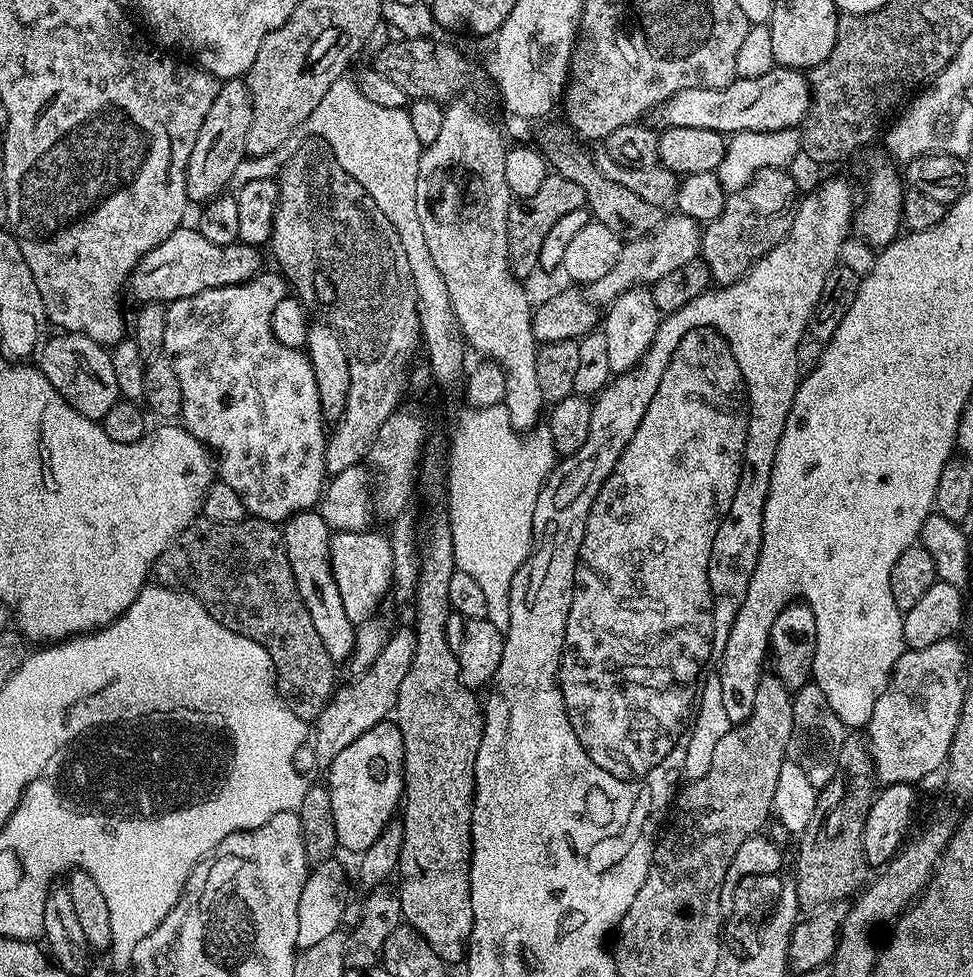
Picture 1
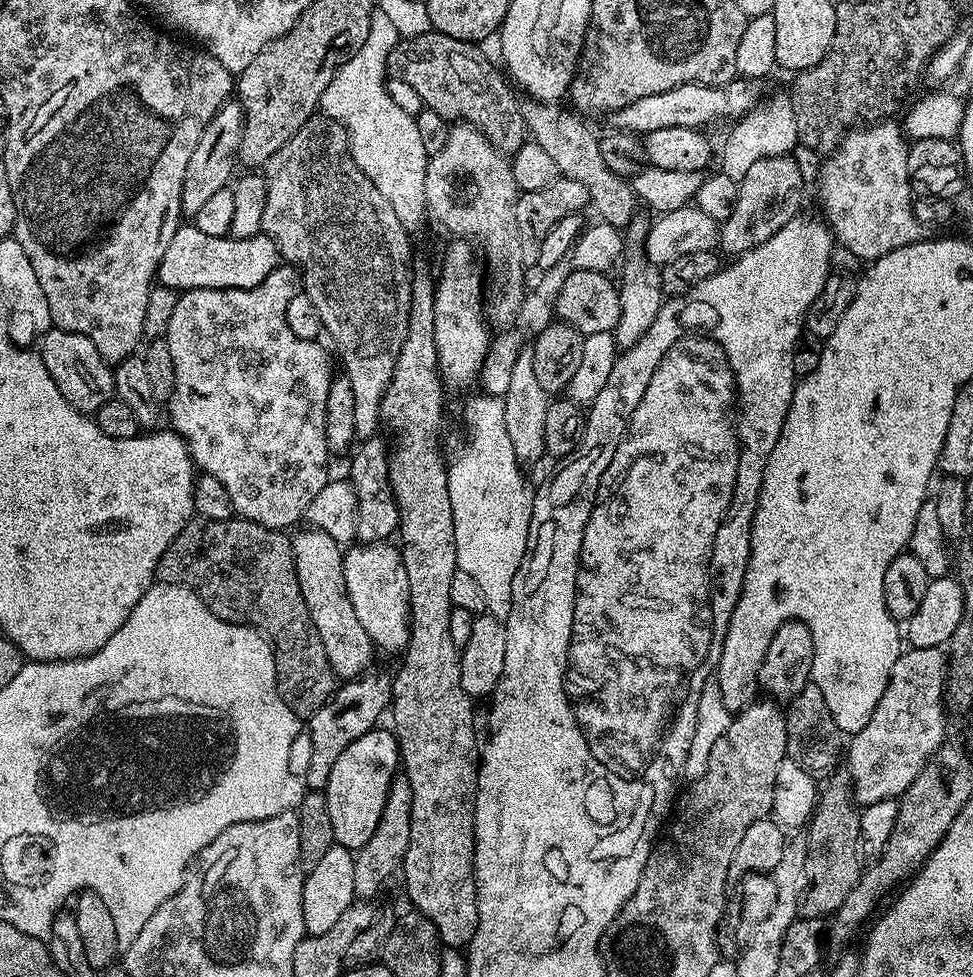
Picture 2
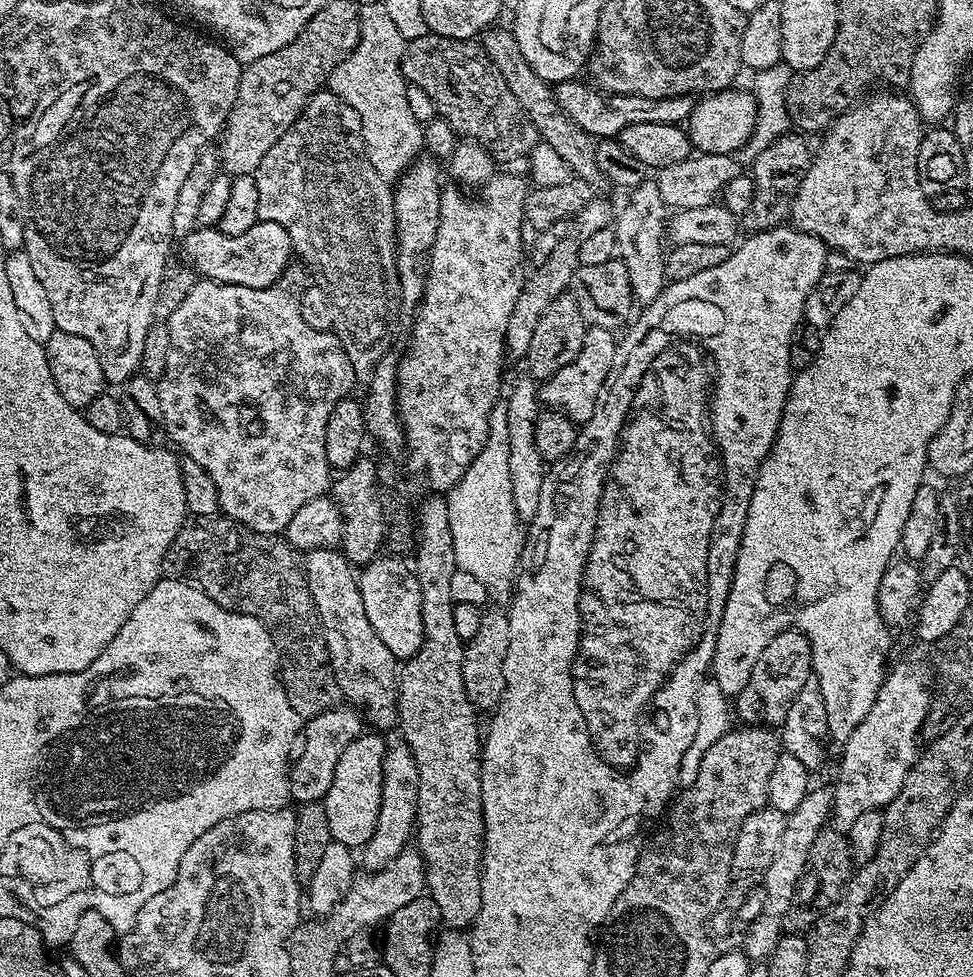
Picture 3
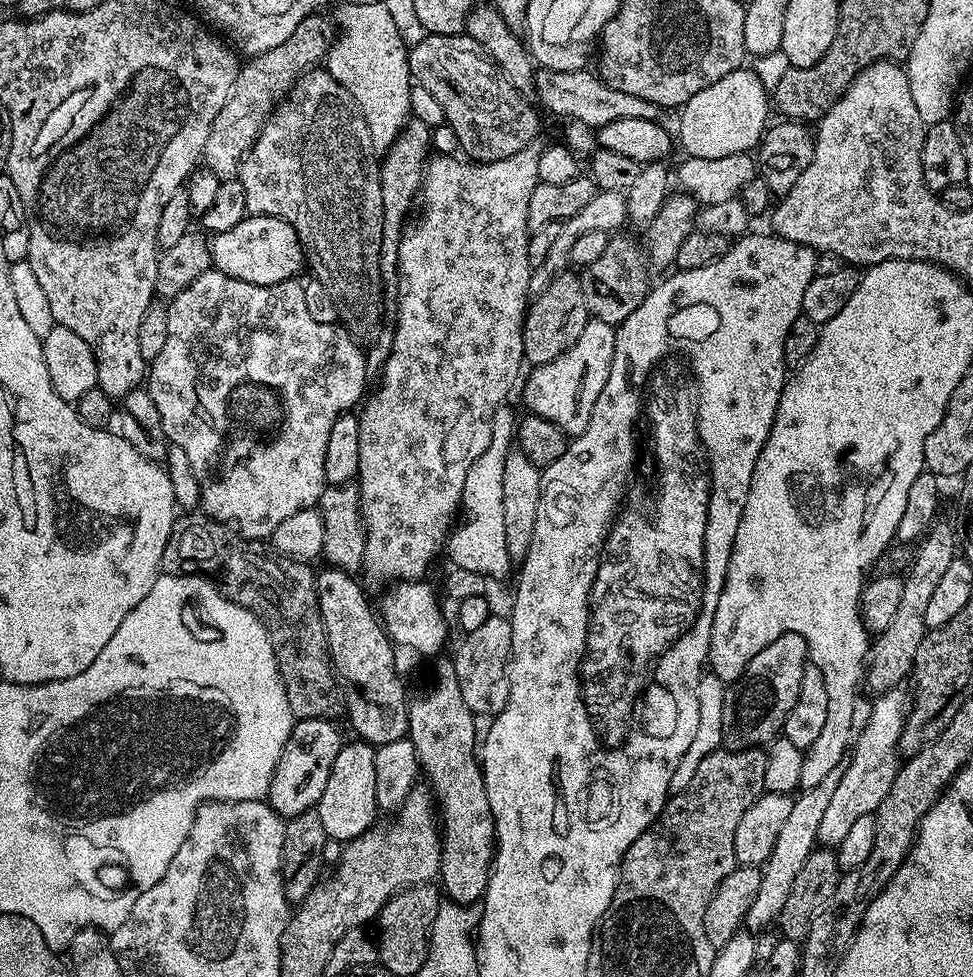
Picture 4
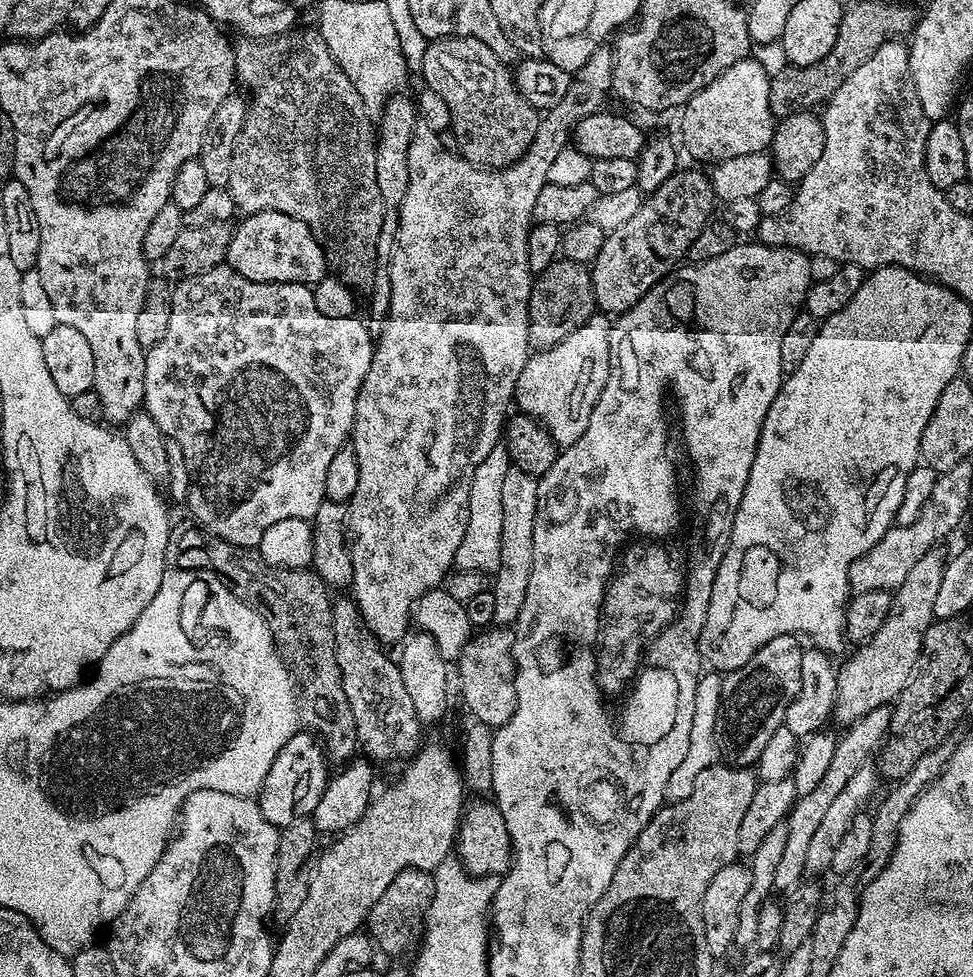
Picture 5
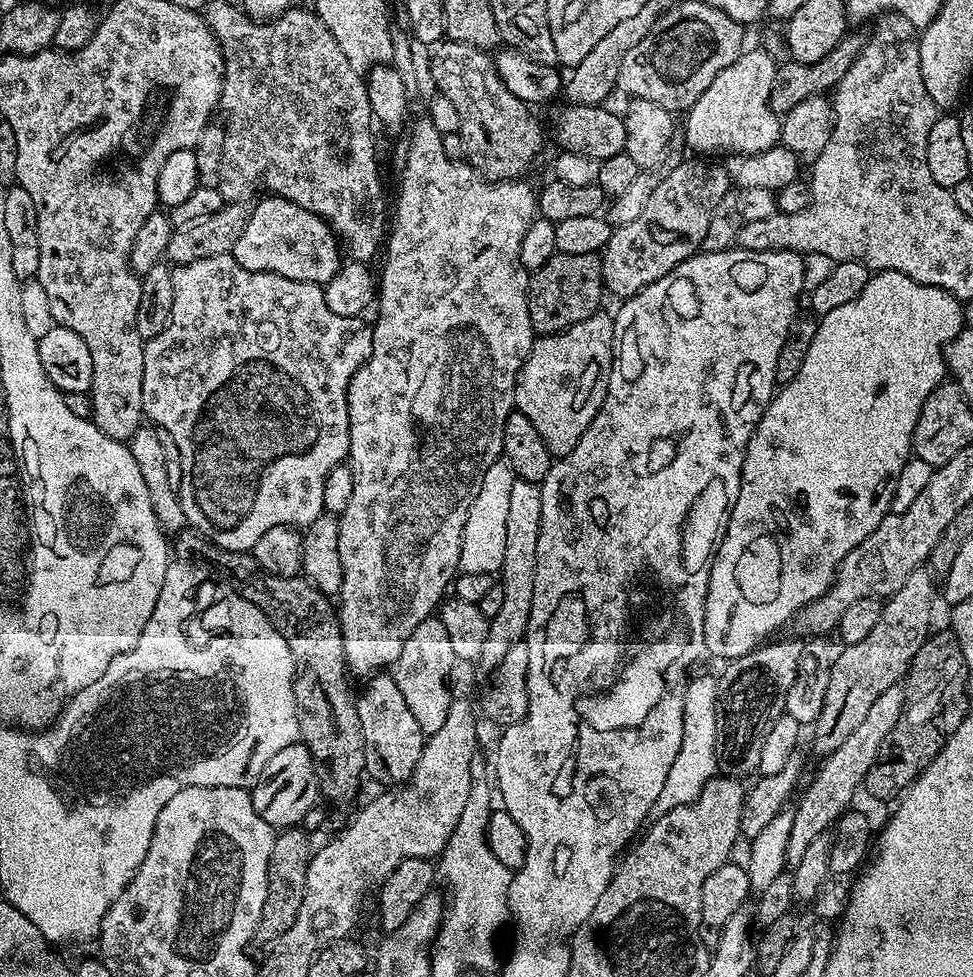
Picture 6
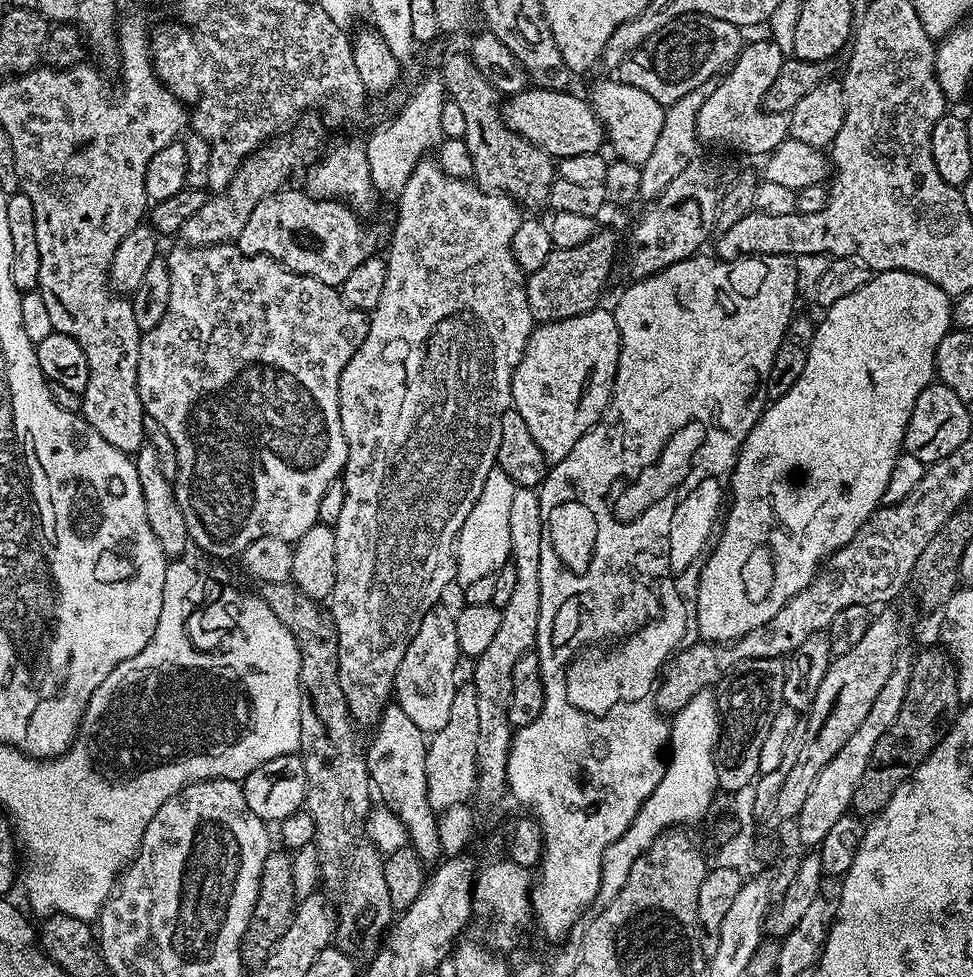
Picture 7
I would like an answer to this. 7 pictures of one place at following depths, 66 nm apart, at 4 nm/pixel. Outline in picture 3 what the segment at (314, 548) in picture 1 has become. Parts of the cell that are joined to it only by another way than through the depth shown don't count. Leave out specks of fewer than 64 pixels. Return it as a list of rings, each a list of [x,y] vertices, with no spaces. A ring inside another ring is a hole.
[[[319,548],[303,557],[302,567],[306,582],[310,586],[310,598],[314,598],[314,606],[318,610],[318,618],[326,638],[328,660],[332,664],[336,685],[340,688],[340,696],[351,707],[359,710],[371,727],[372,724],[376,727],[373,729],[395,729],[398,724],[398,661],[394,654],[390,654],[390,650],[386,650],[386,642],[382,642],[382,638],[374,634],[370,618],[366,618],[360,581],[353,565],[349,564],[344,553],[336,548]]]

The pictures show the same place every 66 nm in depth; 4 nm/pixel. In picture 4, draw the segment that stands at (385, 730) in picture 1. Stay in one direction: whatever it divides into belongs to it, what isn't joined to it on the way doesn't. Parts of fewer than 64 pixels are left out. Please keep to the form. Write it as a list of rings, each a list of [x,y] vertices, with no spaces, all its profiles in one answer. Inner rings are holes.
[[[359,738],[353,741],[353,744],[341,743],[330,778],[326,778],[326,790],[322,790],[322,798],[314,809],[318,818],[322,818],[322,830],[326,830],[328,839],[341,842],[353,840],[369,831],[378,816],[374,780],[376,748]]]

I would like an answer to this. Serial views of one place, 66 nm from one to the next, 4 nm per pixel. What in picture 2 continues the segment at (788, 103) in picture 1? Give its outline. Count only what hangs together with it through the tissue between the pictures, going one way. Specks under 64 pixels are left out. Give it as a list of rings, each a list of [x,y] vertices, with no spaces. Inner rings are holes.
[[[737,78],[728,84],[687,84],[674,86],[674,90],[662,90],[662,94],[650,94],[646,98],[638,98],[630,106],[619,108],[611,113],[613,129],[643,134],[654,130],[667,130],[669,126],[686,126],[703,129],[704,124],[712,124],[715,120],[735,121],[744,117],[756,108],[761,99],[755,79]]]

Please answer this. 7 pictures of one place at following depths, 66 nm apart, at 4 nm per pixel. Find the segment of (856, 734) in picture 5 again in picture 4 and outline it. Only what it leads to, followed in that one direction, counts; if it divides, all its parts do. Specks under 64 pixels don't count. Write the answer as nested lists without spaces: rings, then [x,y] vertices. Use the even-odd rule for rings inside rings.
[[[831,772],[826,774],[826,778],[822,778],[822,782],[818,782],[812,788],[804,788],[793,799],[790,815],[786,818],[786,826],[782,826],[782,831],[778,834],[778,842],[774,842],[771,858],[762,866],[758,898],[754,898],[748,911],[746,924],[749,929],[764,928],[771,920],[773,923],[779,917],[782,906],[786,903],[786,897],[790,895],[790,890],[794,890],[794,878],[802,874],[802,866],[806,866],[806,858],[810,858],[813,848],[817,847],[818,825],[822,822],[824,811],[828,808],[830,797],[834,795],[834,789],[839,781],[840,772]]]

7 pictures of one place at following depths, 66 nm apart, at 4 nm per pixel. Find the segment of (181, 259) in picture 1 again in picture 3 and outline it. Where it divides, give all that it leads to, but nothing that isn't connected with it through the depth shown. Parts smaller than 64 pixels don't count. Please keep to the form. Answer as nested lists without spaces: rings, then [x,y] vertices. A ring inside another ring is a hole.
[[[259,221],[246,234],[231,236],[222,234],[219,227],[197,227],[196,231],[183,237],[184,260],[187,267],[195,270],[205,280],[216,280],[220,284],[271,288],[276,280],[294,260],[292,243],[286,230],[276,222]]]

